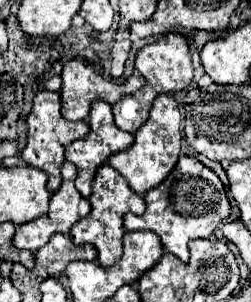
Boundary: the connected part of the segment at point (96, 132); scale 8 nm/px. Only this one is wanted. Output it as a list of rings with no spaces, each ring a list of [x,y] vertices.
[[[96,101],[92,103],[92,111],[88,115],[88,123],[90,123],[90,133],[84,137],[84,139],[78,139],[74,143],[68,145],[66,149],[66,161],[72,161],[78,169],[78,177],[76,177],[76,189],[84,195],[84,197],[90,197],[90,183],[96,175],[96,169],[102,167],[108,157],[116,151],[124,151],[128,149],[132,143],[134,143],[134,135],[132,133],[126,133],[126,131],[120,131],[116,125],[114,125],[114,115],[112,115],[112,109],[108,103],[104,101]]]

